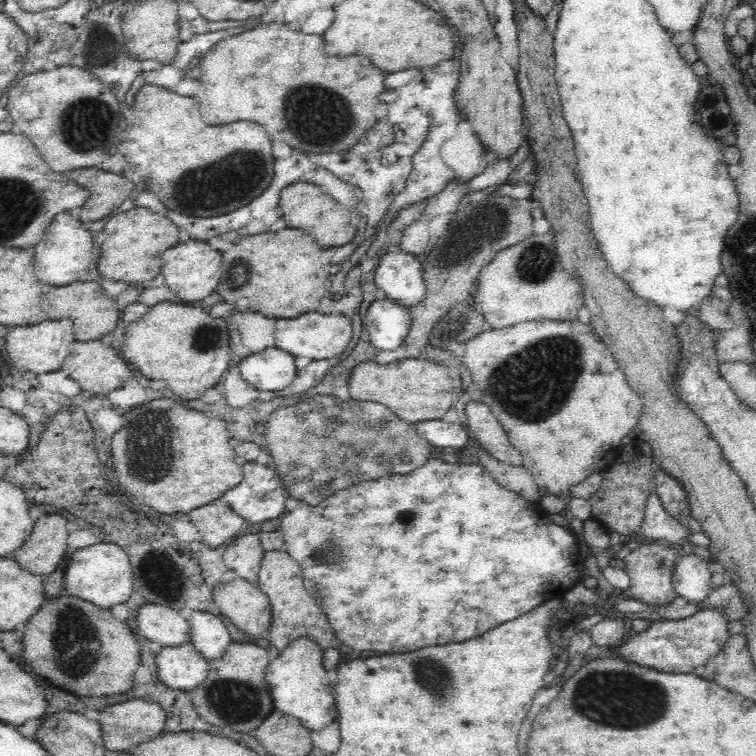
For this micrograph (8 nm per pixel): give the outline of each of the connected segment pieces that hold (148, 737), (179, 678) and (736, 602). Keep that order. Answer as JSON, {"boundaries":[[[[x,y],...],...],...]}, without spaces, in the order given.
{"boundaries":[[[[140,697],[116,706],[108,706],[108,708],[99,712],[99,715],[102,719],[100,720],[100,726],[105,748],[112,752],[117,750],[120,754],[130,752],[129,750],[132,747],[151,741],[154,737],[164,733],[166,720],[168,720],[162,706],[157,703],[145,702]]],[[[190,644],[164,647],[156,655],[159,679],[170,689],[195,691],[210,674],[210,663]]],[[[733,581],[726,582],[724,585],[713,589],[713,591],[699,603],[700,609],[706,609],[710,606],[721,608],[725,612],[726,618],[730,621],[741,621],[749,611],[749,608],[745,606],[741,592]]]]}

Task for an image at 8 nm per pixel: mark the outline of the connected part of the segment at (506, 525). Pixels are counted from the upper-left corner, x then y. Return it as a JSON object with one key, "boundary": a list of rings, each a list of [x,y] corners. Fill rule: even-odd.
{"boundary":[[[430,457],[425,465],[409,473],[380,477],[370,482],[364,481],[339,491],[334,496],[326,498],[324,502],[318,503],[318,506],[310,506],[304,502],[297,503],[294,510],[282,518],[278,530],[282,533],[285,542],[284,549],[301,569],[305,589],[325,612],[336,636],[343,644],[354,650],[408,652],[408,650],[420,650],[426,646],[440,646],[440,644],[478,638],[486,630],[492,630],[494,626],[500,626],[502,622],[510,622],[534,610],[542,602],[563,599],[563,595],[580,583],[586,575],[584,565],[586,558],[581,554],[576,533],[570,527],[555,525],[546,518],[548,514],[538,507],[537,502],[524,499],[521,495],[498,486],[486,469],[480,465],[462,465],[462,462],[450,462],[448,459]],[[326,542],[334,542],[338,550],[334,548],[332,552],[328,550],[324,552],[322,546],[326,546]],[[338,552],[344,556],[342,562],[338,562]]]}

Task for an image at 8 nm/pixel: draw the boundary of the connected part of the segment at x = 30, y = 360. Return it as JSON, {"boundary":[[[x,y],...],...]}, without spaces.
{"boundary":[[[52,320],[38,326],[16,326],[5,336],[8,358],[22,372],[56,372],[70,354],[70,346],[64,342],[64,328]]]}

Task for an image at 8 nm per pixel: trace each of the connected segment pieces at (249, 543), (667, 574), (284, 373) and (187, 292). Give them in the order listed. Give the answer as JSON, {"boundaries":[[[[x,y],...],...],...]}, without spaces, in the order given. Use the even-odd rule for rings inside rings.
{"boundaries":[[[[253,530],[232,540],[223,553],[223,562],[238,577],[258,586],[258,573],[264,553],[258,533]]],[[[649,538],[646,544],[640,544],[625,557],[623,567],[631,583],[628,592],[633,598],[642,600],[647,606],[654,608],[668,606],[677,597],[673,585],[676,565],[676,550],[672,546],[652,542]]],[[[278,348],[250,354],[239,363],[239,373],[256,390],[284,390],[297,375],[295,358]]],[[[191,239],[188,242],[178,242],[170,250],[161,255],[162,274],[166,278],[166,284],[181,303],[207,301],[207,296],[218,286],[222,277],[222,256],[220,252],[212,250],[208,242]]]]}

